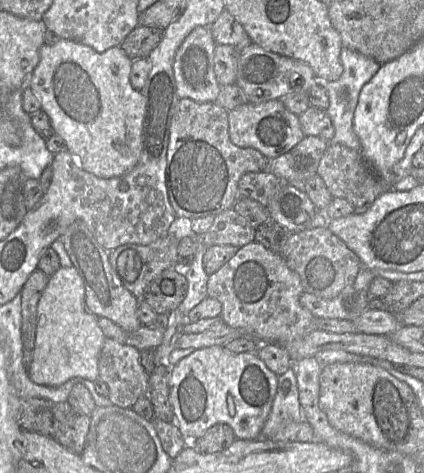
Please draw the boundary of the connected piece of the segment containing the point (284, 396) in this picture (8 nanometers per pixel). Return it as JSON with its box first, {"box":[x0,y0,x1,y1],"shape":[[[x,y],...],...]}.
{"box":[261,369,304,439],"shape":[[[293,369],[278,375],[278,390],[271,413],[261,432],[267,439],[274,436],[282,421],[300,422],[304,420],[299,401],[297,378]]]}

